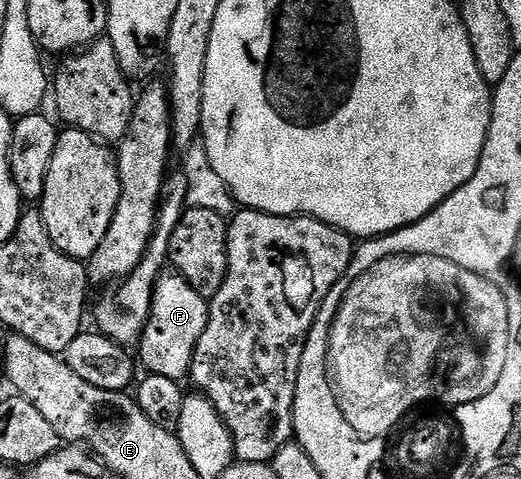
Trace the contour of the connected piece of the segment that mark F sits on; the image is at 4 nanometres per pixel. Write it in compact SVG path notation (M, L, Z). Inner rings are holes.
M162 274L157 279L157 285L153 291L153 301L151 302L151 314L147 326L141 335L139 351L141 351L141 360L139 356L139 364L146 369L146 373L162 376L163 378L171 378L178 382L184 381L189 376L189 367L193 361L195 354L195 346L199 346L199 338L203 338L203 330L207 326L207 318L209 317L209 300L200 296L195 290L191 290L191 286L182 276L176 274Z

